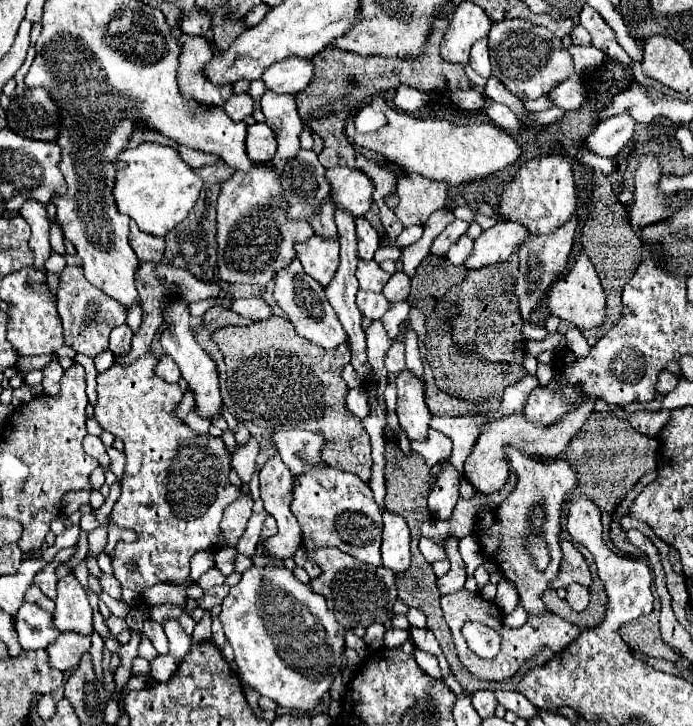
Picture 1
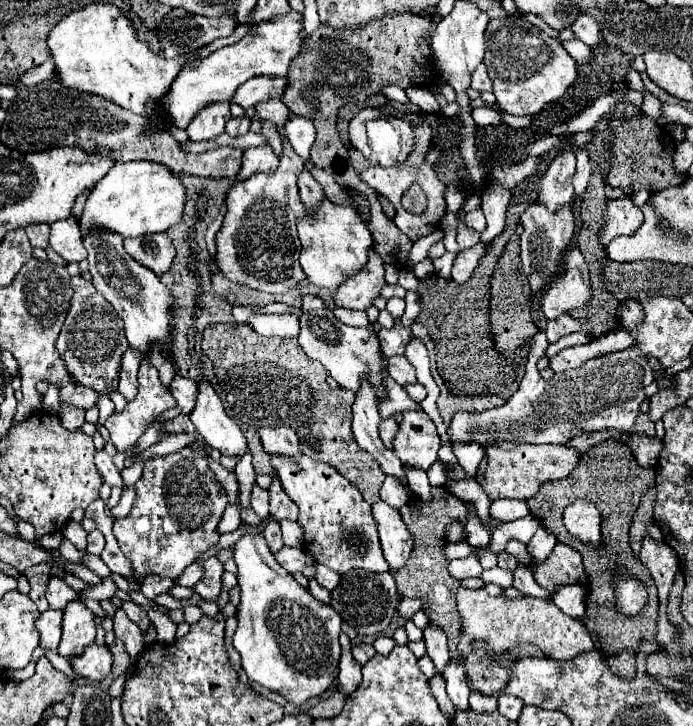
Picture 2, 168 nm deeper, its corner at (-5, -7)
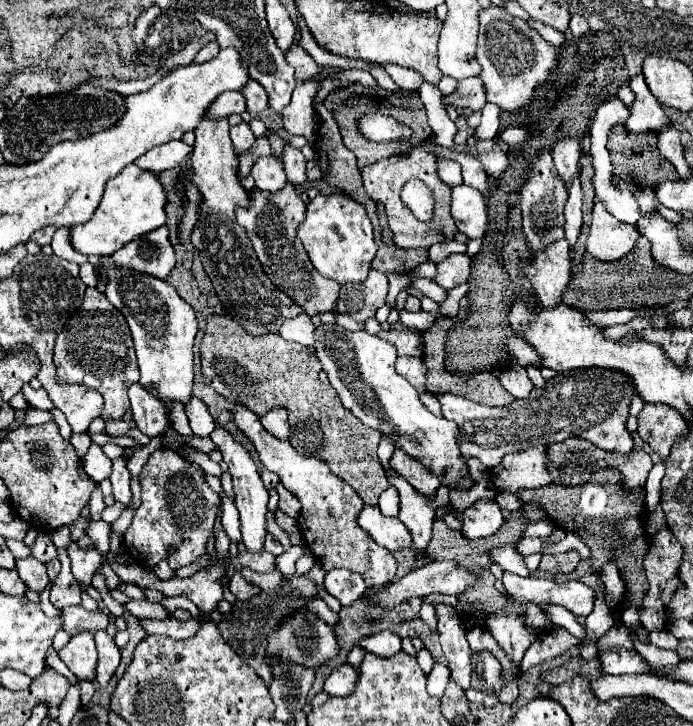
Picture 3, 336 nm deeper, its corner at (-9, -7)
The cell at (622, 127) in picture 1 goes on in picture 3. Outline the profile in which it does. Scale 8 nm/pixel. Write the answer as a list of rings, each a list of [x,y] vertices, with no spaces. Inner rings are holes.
[[[580,174],[572,180],[570,196],[568,196],[568,202],[566,202],[566,208],[564,208],[564,216],[566,216],[566,224],[564,224],[566,240],[568,240],[570,248],[574,248],[576,240],[578,240],[578,234],[580,234],[580,228],[582,228],[582,186],[580,186]]]

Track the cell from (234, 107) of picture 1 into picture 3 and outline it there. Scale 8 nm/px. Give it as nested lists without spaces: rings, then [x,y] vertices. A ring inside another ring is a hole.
[[[242,122],[238,126],[232,126],[230,128],[230,138],[234,142],[236,152],[246,152],[254,144],[254,140],[256,140],[256,136],[252,134],[252,130],[250,130],[250,126],[246,122]]]

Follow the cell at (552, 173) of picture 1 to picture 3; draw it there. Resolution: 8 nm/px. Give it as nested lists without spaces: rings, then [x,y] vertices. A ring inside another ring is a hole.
[[[562,140],[552,146],[554,166],[564,182],[570,182],[580,172],[580,144],[576,140]]]

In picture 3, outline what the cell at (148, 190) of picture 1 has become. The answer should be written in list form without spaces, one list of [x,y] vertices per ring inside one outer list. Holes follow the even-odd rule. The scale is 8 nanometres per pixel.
[[[128,164],[118,176],[108,180],[106,192],[96,208],[92,220],[72,228],[72,246],[88,256],[106,256],[120,250],[130,240],[152,232],[166,224],[168,194],[158,176],[150,170],[142,170],[136,164]]]

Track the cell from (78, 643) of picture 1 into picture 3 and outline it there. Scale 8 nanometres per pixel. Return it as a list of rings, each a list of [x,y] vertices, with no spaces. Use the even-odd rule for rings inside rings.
[[[98,630],[94,634],[96,648],[98,648],[98,666],[96,666],[96,682],[104,688],[110,678],[114,676],[118,664],[120,664],[120,650],[114,644],[112,636],[108,636],[104,630]]]

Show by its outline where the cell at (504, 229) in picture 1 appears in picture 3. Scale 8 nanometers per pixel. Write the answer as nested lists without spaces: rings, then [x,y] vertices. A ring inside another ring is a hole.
[[[452,254],[452,256],[448,256],[444,262],[438,264],[436,282],[438,282],[444,290],[456,288],[456,286],[468,282],[470,266],[472,266],[472,258],[470,258],[468,254]]]

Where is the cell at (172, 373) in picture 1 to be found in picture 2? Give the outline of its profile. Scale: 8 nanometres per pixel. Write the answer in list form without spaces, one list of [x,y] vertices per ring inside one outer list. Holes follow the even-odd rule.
[[[178,374],[172,382],[172,396],[176,398],[176,404],[180,406],[182,414],[190,416],[190,412],[194,410],[194,400],[198,396],[198,386],[194,380]]]

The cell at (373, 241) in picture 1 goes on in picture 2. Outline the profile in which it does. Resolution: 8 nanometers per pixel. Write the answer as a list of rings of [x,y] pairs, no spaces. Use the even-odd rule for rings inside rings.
[[[370,250],[370,260],[362,272],[348,278],[336,292],[334,292],[334,306],[348,308],[348,310],[366,310],[372,306],[374,298],[380,296],[384,288],[384,260]]]

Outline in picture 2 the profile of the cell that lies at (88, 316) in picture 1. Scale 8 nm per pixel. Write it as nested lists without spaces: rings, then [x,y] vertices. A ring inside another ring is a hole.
[[[74,276],[72,288],[72,306],[56,340],[56,350],[60,352],[60,358],[64,360],[68,374],[72,374],[76,382],[100,394],[108,394],[110,390],[118,388],[122,356],[128,348],[128,340],[124,336],[124,322],[114,312],[112,304],[108,304],[106,298],[92,286],[92,282]]]

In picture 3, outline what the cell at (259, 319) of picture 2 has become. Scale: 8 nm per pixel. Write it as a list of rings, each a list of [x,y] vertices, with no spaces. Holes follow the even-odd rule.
[[[298,314],[294,318],[286,318],[278,330],[284,340],[292,340],[298,344],[306,344],[308,348],[314,346],[314,324],[310,322],[308,314]]]

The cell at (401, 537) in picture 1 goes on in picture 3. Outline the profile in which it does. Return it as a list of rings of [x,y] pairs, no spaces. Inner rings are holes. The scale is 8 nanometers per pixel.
[[[364,506],[358,524],[386,550],[400,552],[412,546],[412,536],[398,518],[384,516],[378,506]]]

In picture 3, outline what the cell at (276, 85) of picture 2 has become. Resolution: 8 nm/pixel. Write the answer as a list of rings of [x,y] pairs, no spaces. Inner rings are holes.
[[[222,92],[222,96],[218,96],[218,100],[214,102],[214,108],[210,108],[208,118],[224,118],[242,112],[246,112],[246,98],[242,96],[242,92]]]

